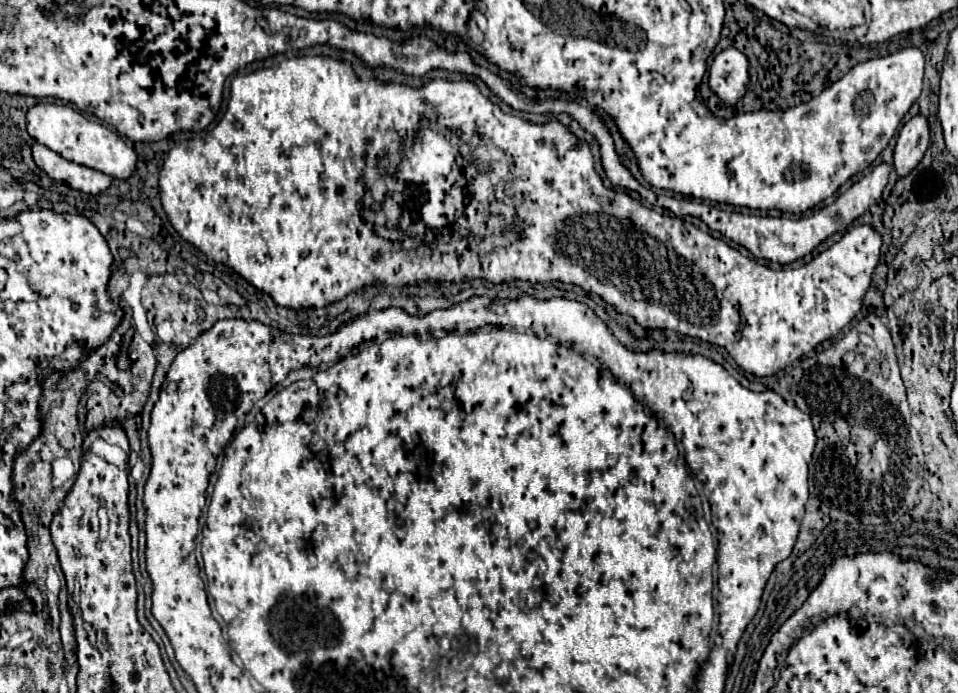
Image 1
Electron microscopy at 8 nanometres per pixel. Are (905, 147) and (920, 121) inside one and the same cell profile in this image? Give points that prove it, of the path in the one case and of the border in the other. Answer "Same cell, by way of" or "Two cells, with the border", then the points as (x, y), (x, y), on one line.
Same cell, by way of (913, 136)

